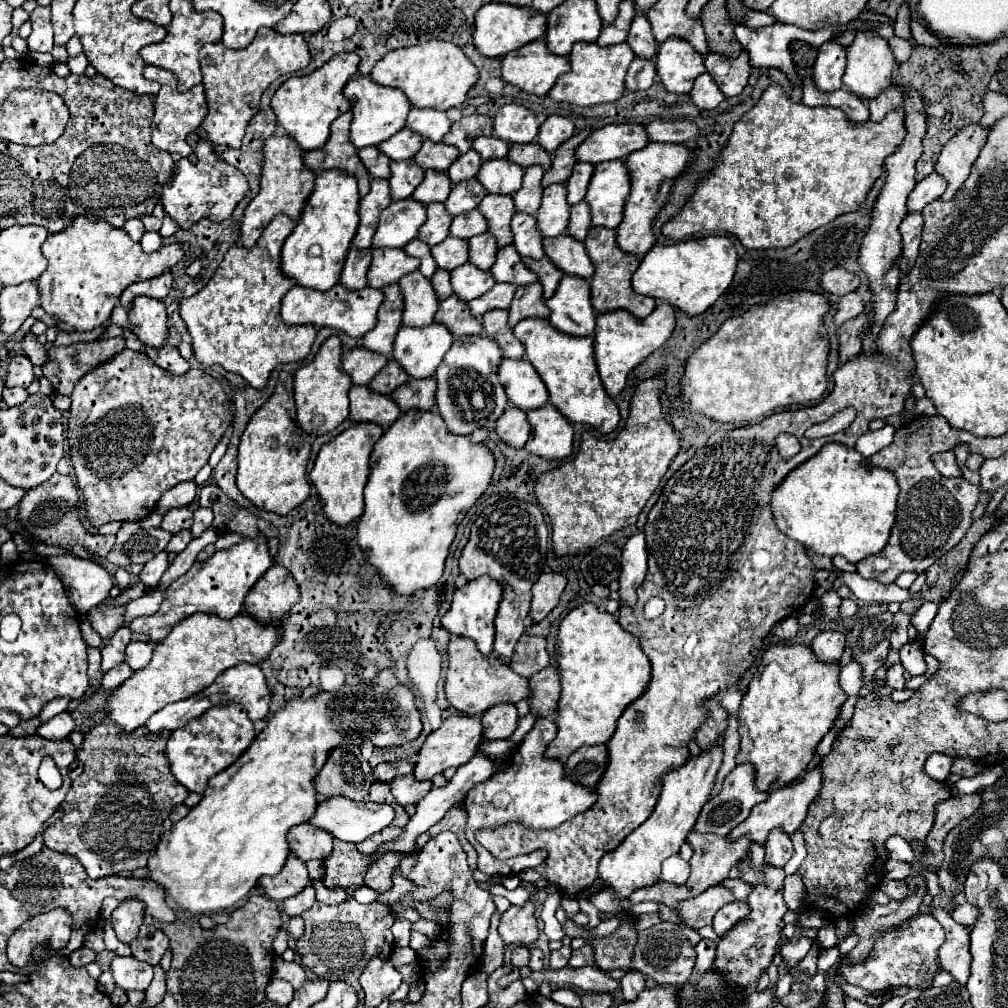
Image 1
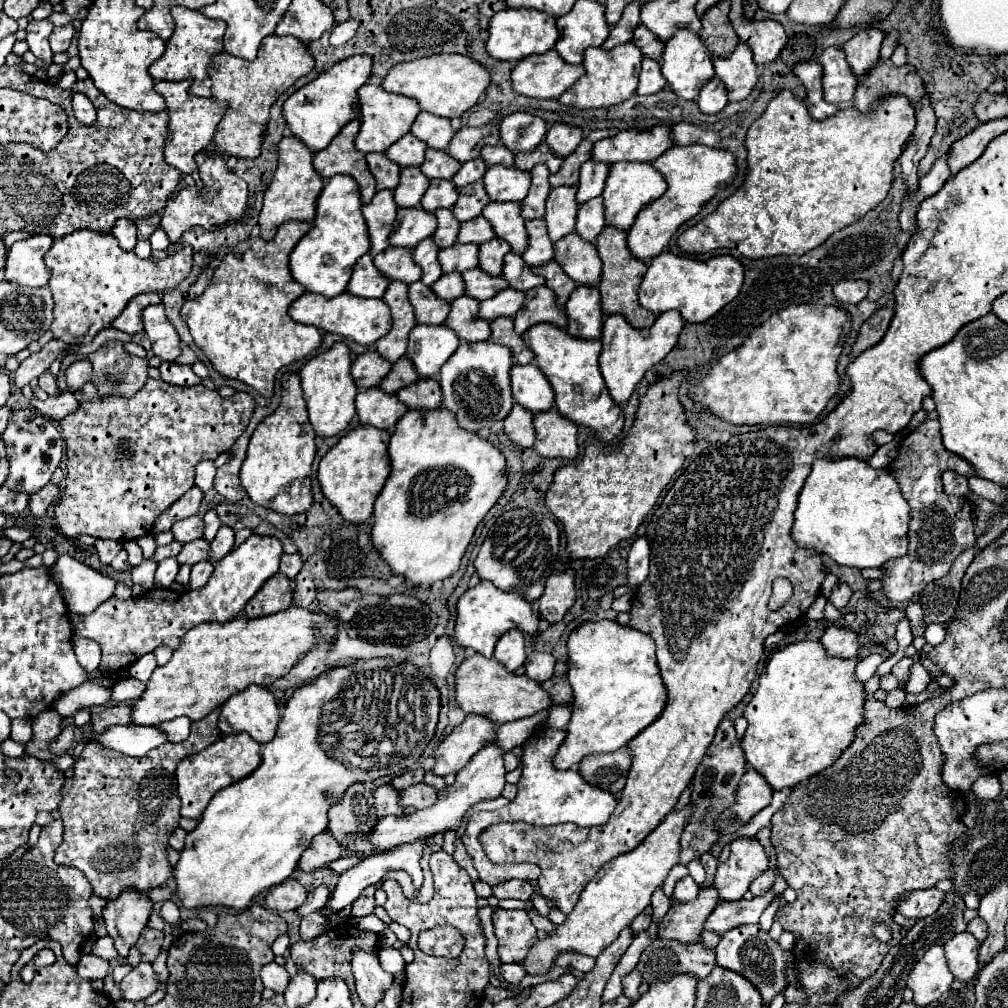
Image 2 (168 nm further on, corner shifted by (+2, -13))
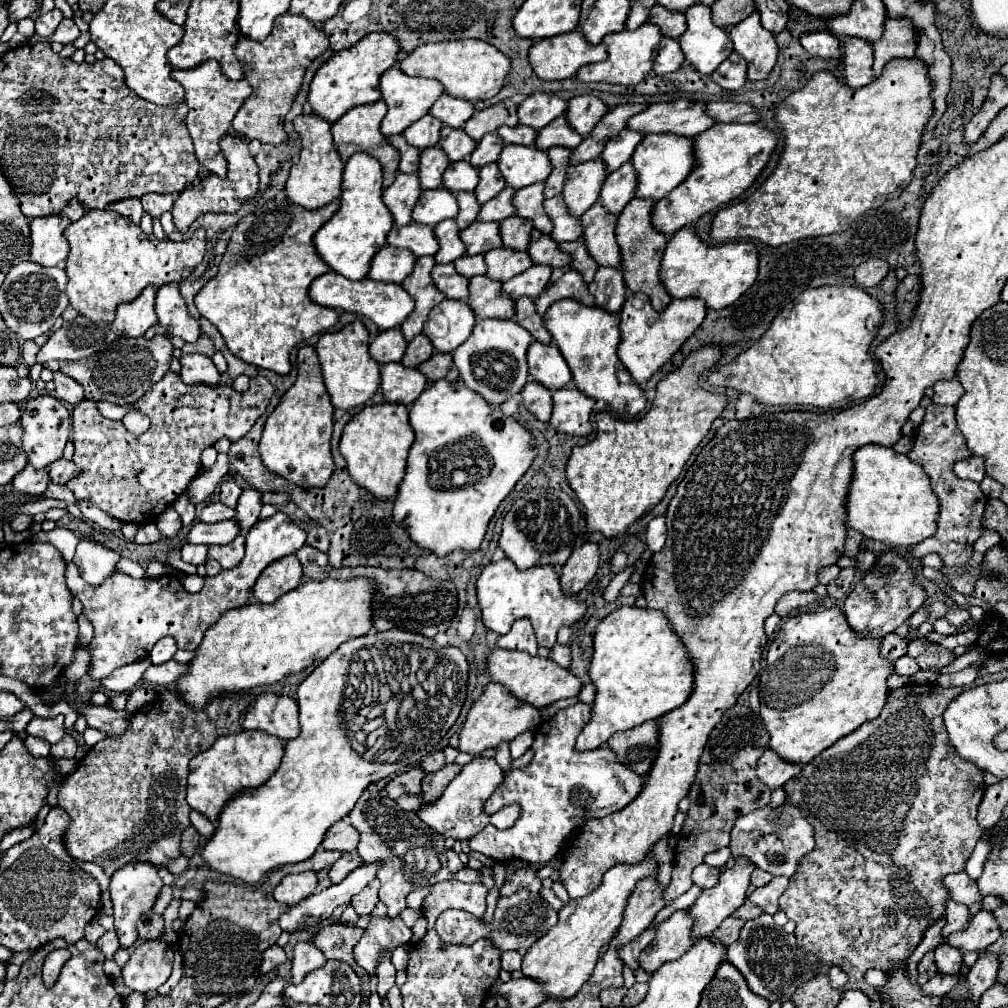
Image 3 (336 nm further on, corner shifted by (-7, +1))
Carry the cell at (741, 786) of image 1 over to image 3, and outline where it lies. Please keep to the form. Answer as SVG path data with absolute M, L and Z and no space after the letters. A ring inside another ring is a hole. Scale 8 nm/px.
M765 750L765 754L761 756L761 760L757 762L757 776L763 778L765 784L771 784L771 788L779 788L783 786L787 780L795 778L801 772L803 766L789 766L787 762L783 762L781 756L773 754L773 750Z

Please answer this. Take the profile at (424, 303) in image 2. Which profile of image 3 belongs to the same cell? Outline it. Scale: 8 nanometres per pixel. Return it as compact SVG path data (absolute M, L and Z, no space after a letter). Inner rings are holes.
M453 264L435 266L431 276L433 276L433 282L437 284L437 288L447 298L467 300L467 296L469 296L469 278L461 278L461 274L457 274Z

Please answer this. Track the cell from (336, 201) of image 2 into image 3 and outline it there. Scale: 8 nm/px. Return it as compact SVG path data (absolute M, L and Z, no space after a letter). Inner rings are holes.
M353 154L347 160L343 172L341 206L337 214L315 234L315 246L319 256L329 264L331 270L343 274L349 280L367 278L375 252L387 244L387 234L393 228L393 216L389 214L389 208L385 206L381 192L381 164L369 154Z

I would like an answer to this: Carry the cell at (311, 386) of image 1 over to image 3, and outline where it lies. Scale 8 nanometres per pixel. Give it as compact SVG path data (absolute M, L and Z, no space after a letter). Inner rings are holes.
M359 320L347 324L339 332L325 332L317 342L317 356L323 366L323 378L331 404L335 408L349 410L361 406L377 392L381 384L381 366L369 354L369 332Z

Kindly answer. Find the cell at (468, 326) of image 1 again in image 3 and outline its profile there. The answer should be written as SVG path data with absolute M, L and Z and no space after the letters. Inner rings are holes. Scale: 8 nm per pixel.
M473 276L469 282L469 306L477 318L513 318L515 302L501 290L499 280Z

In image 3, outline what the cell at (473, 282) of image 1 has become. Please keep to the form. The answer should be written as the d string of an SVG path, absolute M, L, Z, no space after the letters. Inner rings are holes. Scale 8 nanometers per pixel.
M509 248L489 250L485 254L485 262L487 262L487 276L493 280L501 280L501 282L533 266L527 250L521 252L521 250L509 250Z

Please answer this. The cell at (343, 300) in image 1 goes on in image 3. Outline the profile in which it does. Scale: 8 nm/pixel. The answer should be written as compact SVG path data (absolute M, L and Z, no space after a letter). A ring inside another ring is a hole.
M329 270L323 276L319 276L311 284L309 296L311 296L313 302L317 302L321 306L363 314L363 316L371 318L381 330L389 330L389 328L401 326L403 320L409 316L409 312L415 308L415 300L403 290L401 284L377 282L377 280L371 280L371 278L365 278L365 280L347 280L347 278L343 278L341 274L333 272L333 270Z

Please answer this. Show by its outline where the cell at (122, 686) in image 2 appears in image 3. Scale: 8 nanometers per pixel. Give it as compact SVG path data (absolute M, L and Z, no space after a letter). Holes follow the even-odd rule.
M169 660L159 666L149 666L143 674L143 680L153 682L153 684L161 684L161 686L169 686L177 678L181 678L181 674L185 674L185 670L187 670L187 664L181 664L177 660Z

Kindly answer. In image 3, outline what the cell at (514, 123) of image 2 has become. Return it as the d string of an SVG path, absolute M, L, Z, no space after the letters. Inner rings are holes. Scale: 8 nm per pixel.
M537 92L527 96L527 100L519 106L519 124L541 130L557 116L561 116L565 110L567 110L567 102L557 94Z

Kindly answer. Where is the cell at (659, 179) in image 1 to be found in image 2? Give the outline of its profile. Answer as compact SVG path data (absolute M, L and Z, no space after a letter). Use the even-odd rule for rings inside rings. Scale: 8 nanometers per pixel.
M692 144L688 148L676 148L676 146L668 148L662 156L658 156L652 162L652 166L658 172L662 172L668 188L666 188L664 196L646 204L638 212L636 222L628 230L628 238L626 238L632 256L636 256L638 260L642 260L646 264L666 248L666 244L670 242L674 232L680 228L680 224L684 224L686 220L696 216L700 212L702 204L708 202L718 190L726 188L736 174L734 156L730 152L724 152L720 148L700 146L700 144Z

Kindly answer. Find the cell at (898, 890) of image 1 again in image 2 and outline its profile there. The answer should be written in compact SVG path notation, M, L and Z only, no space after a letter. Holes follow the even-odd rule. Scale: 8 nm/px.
M936 888L912 890L912 892L904 892L904 896L900 896L896 910L906 918L914 918L914 920L926 918L938 910L942 900L944 900L944 892L940 892Z

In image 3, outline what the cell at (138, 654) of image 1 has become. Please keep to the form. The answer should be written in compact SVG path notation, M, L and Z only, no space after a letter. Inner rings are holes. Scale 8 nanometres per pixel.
M165 636L165 638L161 638L161 640L153 646L153 650L151 650L151 660L153 660L153 664L169 662L169 660L175 656L177 650L179 650L179 648L177 648L175 638Z

